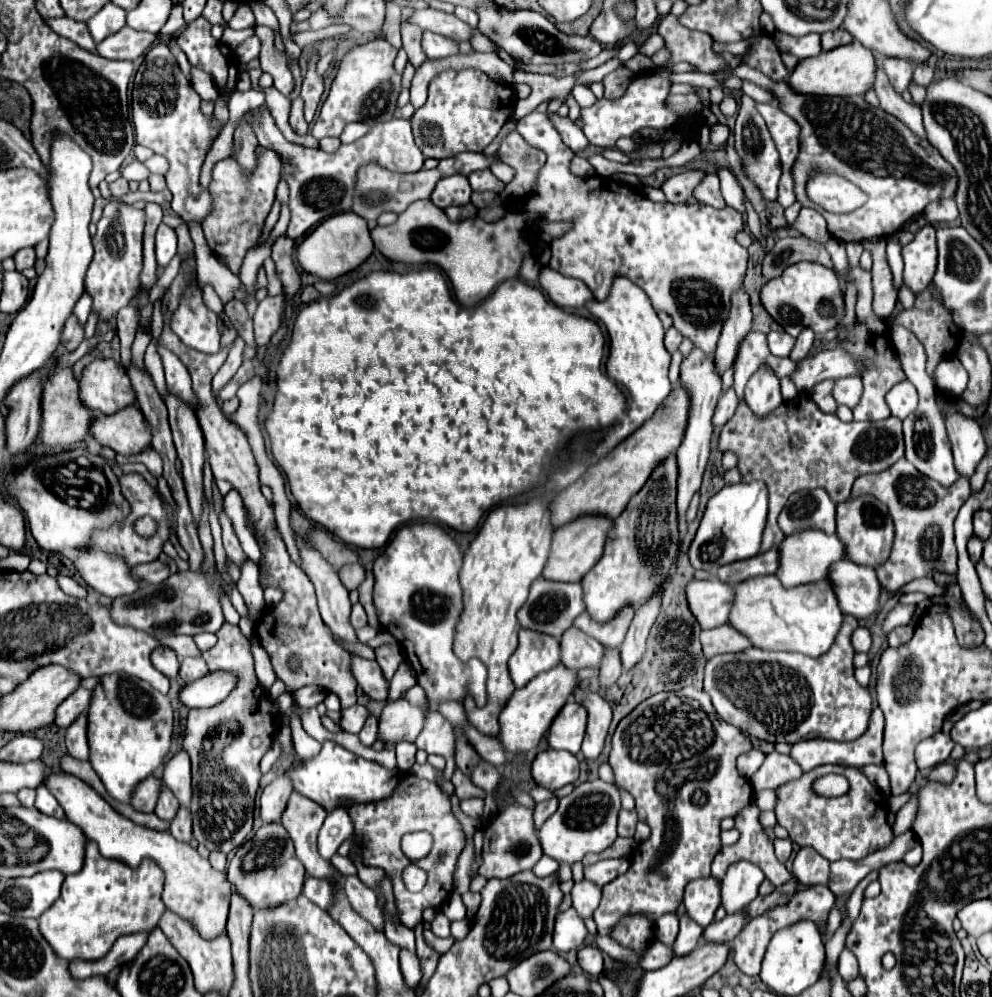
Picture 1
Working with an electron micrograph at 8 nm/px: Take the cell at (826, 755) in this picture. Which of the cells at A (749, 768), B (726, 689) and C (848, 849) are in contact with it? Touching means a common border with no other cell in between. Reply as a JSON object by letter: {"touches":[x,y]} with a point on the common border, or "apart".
{"A":"apart","B":{"touches":[836,739]},"C":{"touches":[831,764]}}

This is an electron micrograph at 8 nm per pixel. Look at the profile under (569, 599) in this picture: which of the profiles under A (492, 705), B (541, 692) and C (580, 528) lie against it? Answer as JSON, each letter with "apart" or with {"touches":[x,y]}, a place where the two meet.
{"A":{"touches":[525,602]},"B":"apart","C":{"touches":[559,581]}}

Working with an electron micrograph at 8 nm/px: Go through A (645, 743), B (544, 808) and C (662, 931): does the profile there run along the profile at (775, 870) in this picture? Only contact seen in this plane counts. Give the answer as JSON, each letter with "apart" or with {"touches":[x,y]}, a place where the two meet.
{"A":{"touches":[713,859]},"B":"apart","C":"apart"}

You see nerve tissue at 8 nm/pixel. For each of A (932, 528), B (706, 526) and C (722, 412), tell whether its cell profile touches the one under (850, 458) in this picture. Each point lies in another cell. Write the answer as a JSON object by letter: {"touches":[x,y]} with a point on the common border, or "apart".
{"A":{"touches":[872,473]},"B":{"touches":[767,508]},"C":{"touches":[731,416]}}

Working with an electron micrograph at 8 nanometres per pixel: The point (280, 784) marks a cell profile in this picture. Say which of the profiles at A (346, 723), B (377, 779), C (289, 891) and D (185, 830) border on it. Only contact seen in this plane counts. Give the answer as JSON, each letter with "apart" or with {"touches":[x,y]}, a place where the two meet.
{"A":"apart","B":{"touches":[290,781]},"C":{"touches":[270,822]},"D":"apart"}

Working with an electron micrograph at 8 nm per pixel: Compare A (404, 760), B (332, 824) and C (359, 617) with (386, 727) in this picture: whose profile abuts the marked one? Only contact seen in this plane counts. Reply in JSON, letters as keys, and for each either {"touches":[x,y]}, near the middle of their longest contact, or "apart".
{"A":{"touches":[402,741]},"B":"apart","C":"apart"}

